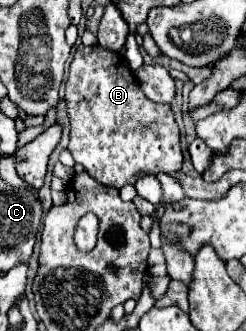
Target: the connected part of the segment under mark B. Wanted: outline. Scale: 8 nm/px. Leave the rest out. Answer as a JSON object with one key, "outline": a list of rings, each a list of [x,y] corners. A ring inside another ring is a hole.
{"outline":[[[78,46],[74,60],[70,64],[70,76],[66,82],[66,102],[68,116],[72,124],[68,150],[78,164],[86,168],[86,172],[104,186],[122,188],[126,184],[136,184],[136,180],[152,174],[172,174],[182,168],[182,152],[180,152],[180,132],[174,122],[174,114],[166,104],[154,104],[146,100],[138,80],[132,76],[126,58],[118,52],[104,50],[100,46]]]}

